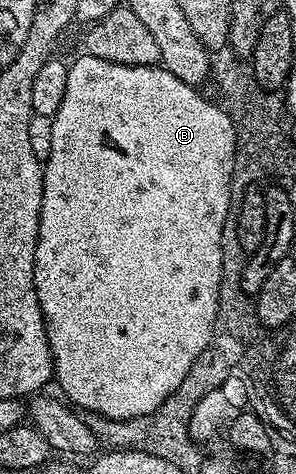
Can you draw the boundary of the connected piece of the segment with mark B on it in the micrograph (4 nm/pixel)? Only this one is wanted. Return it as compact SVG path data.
M84 53L74 63L68 65L69 80L65 84L65 100L61 100L61 108L57 108L55 117L51 119L53 128L53 148L49 148L49 156L43 162L43 195L41 196L41 216L39 217L39 239L37 240L37 252L35 253L35 287L37 288L37 300L41 304L43 319L47 325L47 339L51 345L51 361L53 363L53 378L64 390L66 401L74 404L80 411L99 414L109 419L134 419L151 414L158 406L180 387L182 380L188 375L187 366L192 367L192 361L199 350L203 351L203 342L207 342L207 330L211 330L213 320L218 318L217 297L215 286L219 286L219 254L221 252L221 232L229 220L233 210L231 201L231 173L233 172L233 160L235 159L235 129L231 123L231 115L222 105L210 102L196 87L185 84L173 76L173 72L163 69L162 65L154 66L126 66L125 64L113 64L109 60L97 60L92 54Z

